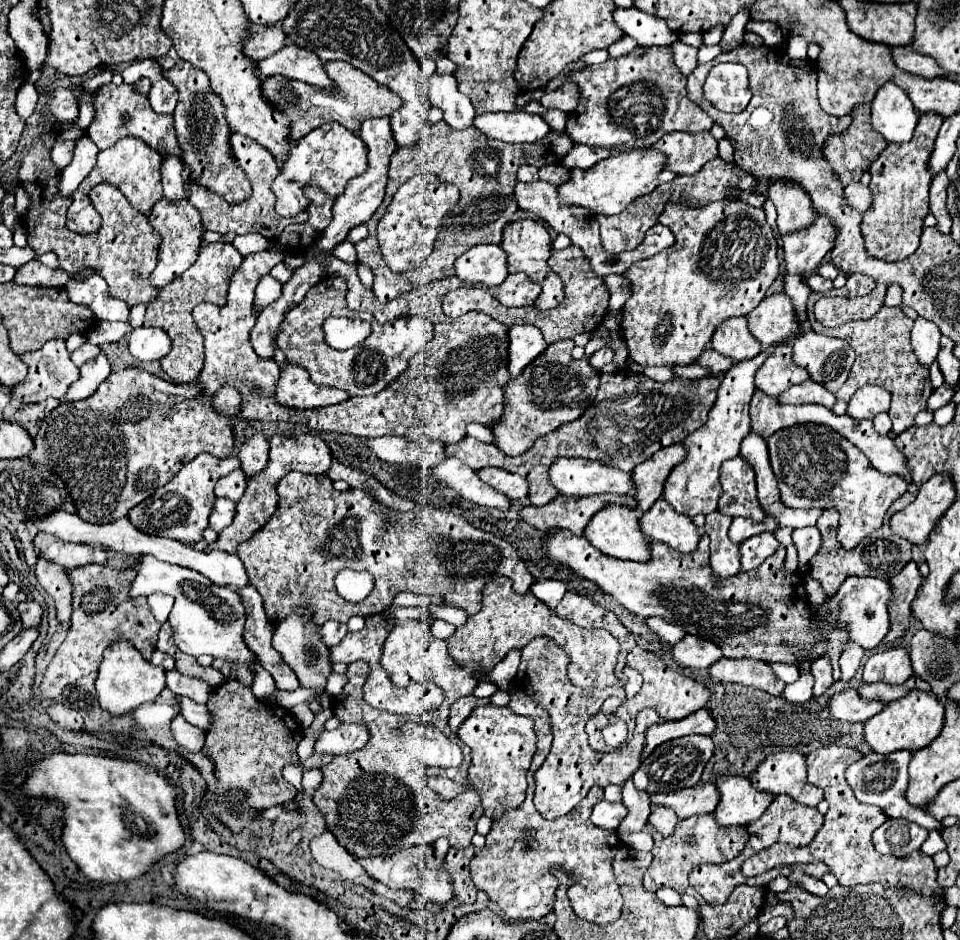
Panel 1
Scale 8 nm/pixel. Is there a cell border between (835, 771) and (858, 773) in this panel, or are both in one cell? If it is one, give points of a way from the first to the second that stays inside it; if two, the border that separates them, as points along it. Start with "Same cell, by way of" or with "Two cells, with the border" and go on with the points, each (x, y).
Two cells, with the border (862, 755), (858, 762), (849, 766), (848, 771), (846, 771), (846, 779), (848, 779), (855, 798), (859, 802), (879, 807), (890, 818)

